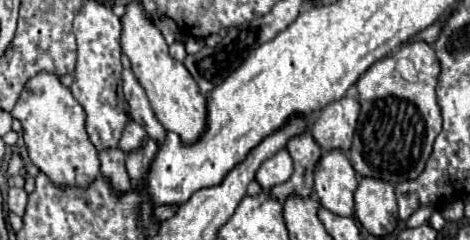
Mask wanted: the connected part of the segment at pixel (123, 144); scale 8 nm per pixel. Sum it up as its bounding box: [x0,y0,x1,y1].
[119,119,147,153]

